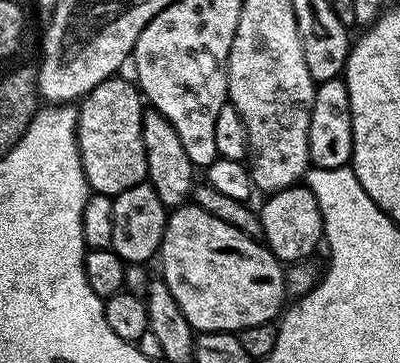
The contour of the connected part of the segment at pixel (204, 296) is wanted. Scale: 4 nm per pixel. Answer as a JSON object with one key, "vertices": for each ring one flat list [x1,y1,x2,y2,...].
{"vertices":[[194,203,179,205,169,212,159,261,159,276,166,287,170,287,170,295,174,295,178,307,182,307,182,315,186,315,193,329,200,333,239,334,246,327,275,322,285,308,286,269,282,262,257,238,248,237,238,227,230,227,230,223,222,223,222,219,214,219,214,215,202,211,202,207]]}

